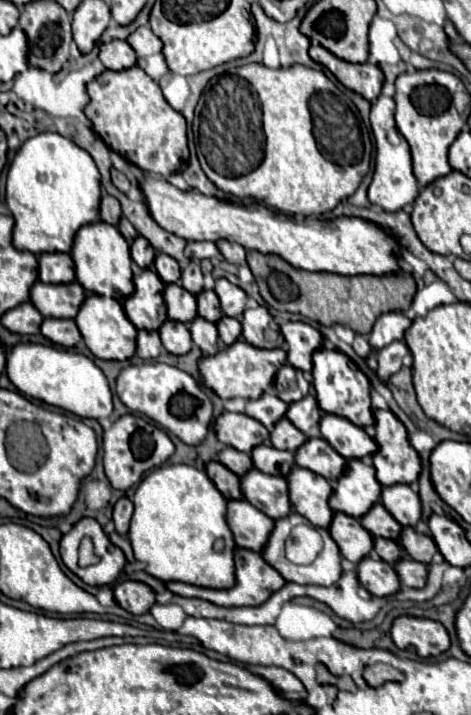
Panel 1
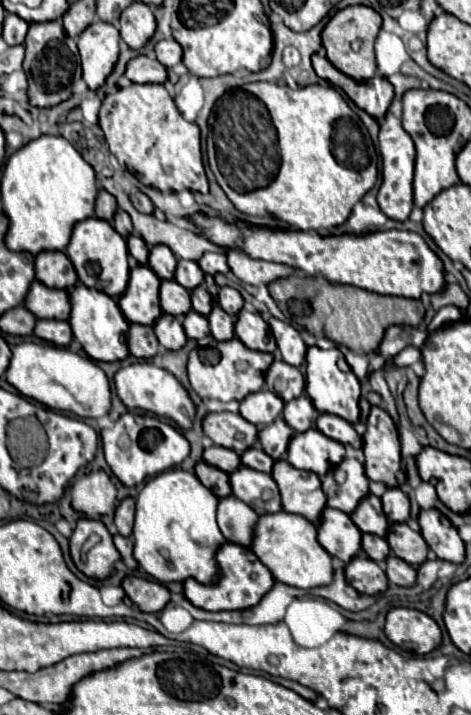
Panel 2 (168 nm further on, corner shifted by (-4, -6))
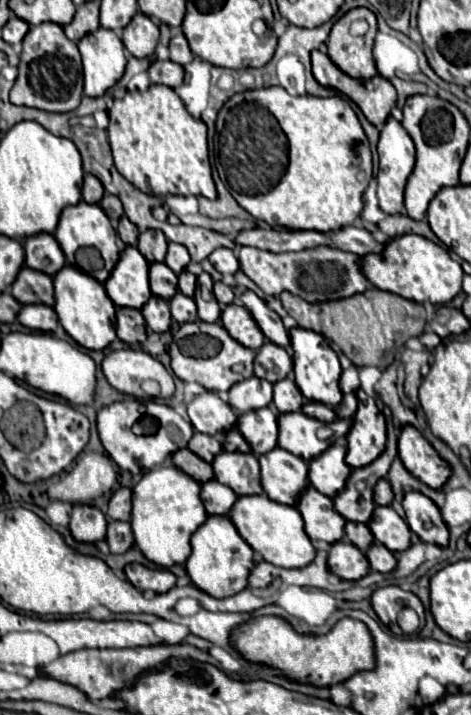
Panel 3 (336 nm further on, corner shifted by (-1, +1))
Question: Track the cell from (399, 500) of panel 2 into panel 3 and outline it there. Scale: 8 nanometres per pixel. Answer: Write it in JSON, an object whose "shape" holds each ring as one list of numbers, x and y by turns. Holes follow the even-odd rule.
{"shape":[[384,478,378,480,376,486,374,486,374,504,388,506,388,504,392,504,392,500,394,500,394,494,392,494,388,480,384,480]]}

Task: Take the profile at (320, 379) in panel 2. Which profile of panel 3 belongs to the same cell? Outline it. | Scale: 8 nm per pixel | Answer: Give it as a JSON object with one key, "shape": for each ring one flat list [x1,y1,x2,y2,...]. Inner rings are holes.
{"shape":[[296,326,296,328,290,330,290,342,292,342,292,350,294,350,294,376,296,376,296,384,298,384,300,392,308,400,316,400,316,402,322,402,322,404,328,404,328,406,340,404,342,392,340,392,340,386,338,386,338,380,340,380,342,368,340,368,338,356,328,346,324,336]]}

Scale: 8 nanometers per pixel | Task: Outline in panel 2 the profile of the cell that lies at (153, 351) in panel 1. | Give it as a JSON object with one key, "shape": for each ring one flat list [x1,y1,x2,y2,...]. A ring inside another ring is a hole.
{"shape":[[131,325,127,345,129,345,131,355,135,355,137,359,151,359,151,357,157,355,159,341,157,341,157,335,155,335,153,327]]}

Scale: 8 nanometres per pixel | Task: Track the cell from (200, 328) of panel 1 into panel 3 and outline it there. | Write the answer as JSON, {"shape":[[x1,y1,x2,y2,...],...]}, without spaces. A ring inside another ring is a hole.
{"shape":[[176,292,170,298,170,312,172,312,172,318,178,324,184,324,184,322,190,322,190,320,198,320,194,300,190,296,182,294,182,292]]}

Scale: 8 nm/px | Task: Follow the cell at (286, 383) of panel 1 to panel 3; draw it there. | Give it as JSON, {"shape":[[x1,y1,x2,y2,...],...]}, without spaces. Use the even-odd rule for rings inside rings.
{"shape":[[264,342,254,358,254,376,268,382,278,382,292,372,292,358,288,352,274,342]]}

